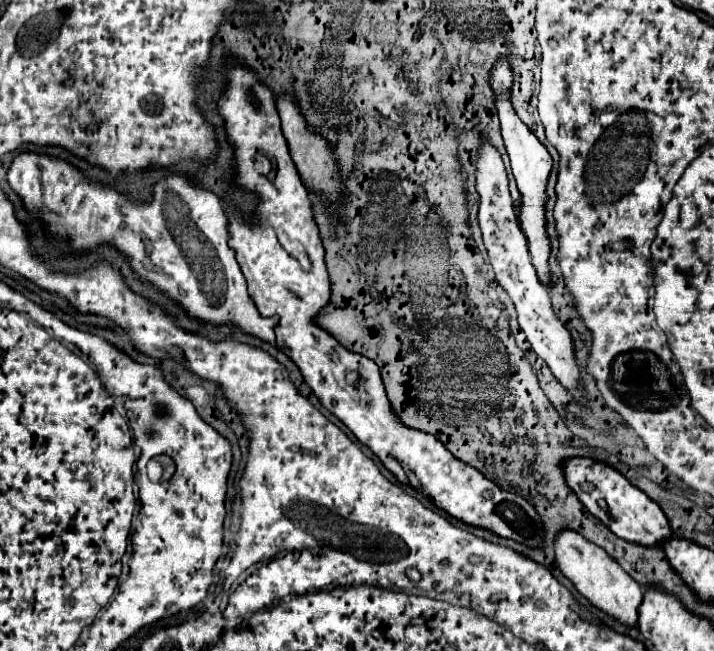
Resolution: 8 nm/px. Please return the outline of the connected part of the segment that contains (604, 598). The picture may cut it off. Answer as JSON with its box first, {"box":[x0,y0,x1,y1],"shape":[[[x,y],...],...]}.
{"box":[556,529,644,625],"shape":[[[564,529],[556,537],[556,561],[560,571],[574,583],[578,593],[584,595],[594,607],[608,613],[622,625],[636,625],[644,591],[640,589],[640,585],[636,585],[636,581],[632,581],[632,577],[628,577],[628,573],[624,573],[624,569],[620,569],[620,565],[612,557],[608,557],[608,553],[604,553],[604,549],[592,545],[580,533]]]}

